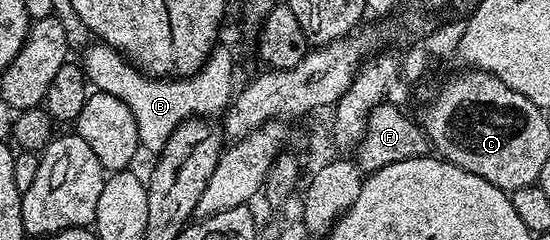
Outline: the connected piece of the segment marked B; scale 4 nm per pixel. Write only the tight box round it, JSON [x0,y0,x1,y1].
[83,45,234,154]

